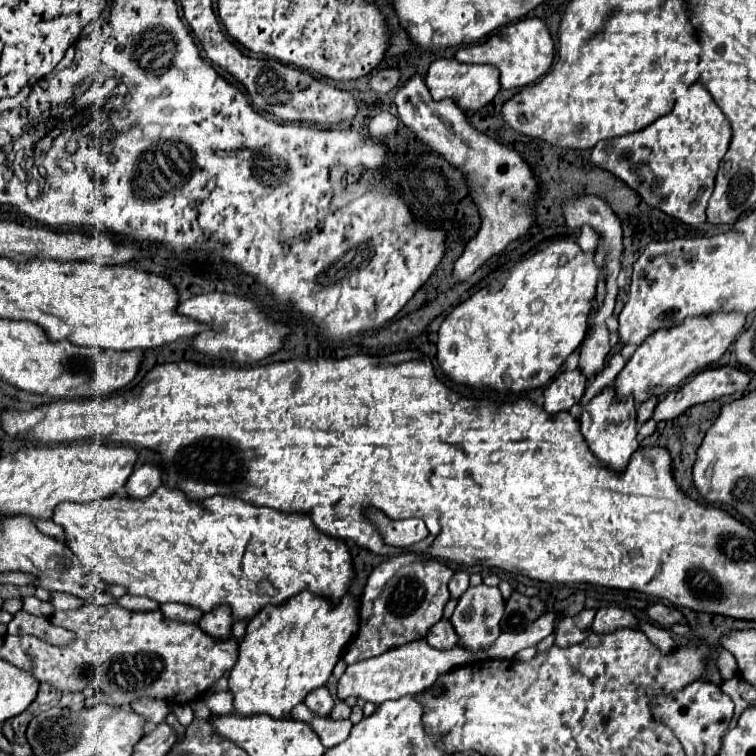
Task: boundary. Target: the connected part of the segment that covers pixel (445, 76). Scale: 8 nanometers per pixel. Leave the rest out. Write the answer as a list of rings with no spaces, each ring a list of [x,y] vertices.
[[[437,59],[431,63],[425,83],[433,99],[453,99],[455,105],[463,111],[477,111],[491,103],[499,91],[499,69],[493,65],[469,65],[455,59]]]

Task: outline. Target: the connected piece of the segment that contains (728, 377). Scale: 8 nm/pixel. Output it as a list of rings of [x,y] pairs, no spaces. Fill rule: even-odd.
[[[717,367],[717,369],[705,369],[697,373],[693,379],[689,379],[683,387],[677,391],[667,393],[665,399],[659,401],[655,407],[655,421],[675,419],[685,409],[719,399],[723,395],[731,395],[737,391],[743,391],[749,385],[749,375],[735,367]]]

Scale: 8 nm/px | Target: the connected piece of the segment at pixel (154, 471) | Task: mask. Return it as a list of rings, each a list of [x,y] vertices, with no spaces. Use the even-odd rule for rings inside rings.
[[[147,463],[147,465],[141,465],[139,469],[135,469],[131,473],[131,477],[125,483],[125,493],[129,497],[141,499],[141,497],[151,495],[159,485],[161,485],[161,471],[159,471],[159,467],[153,465],[153,463]]]

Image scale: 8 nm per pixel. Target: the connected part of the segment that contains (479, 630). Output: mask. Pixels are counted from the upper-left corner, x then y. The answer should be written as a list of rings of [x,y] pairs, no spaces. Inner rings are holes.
[[[469,587],[459,597],[451,617],[461,645],[471,651],[487,649],[499,637],[499,621],[503,611],[505,601],[499,587]]]

